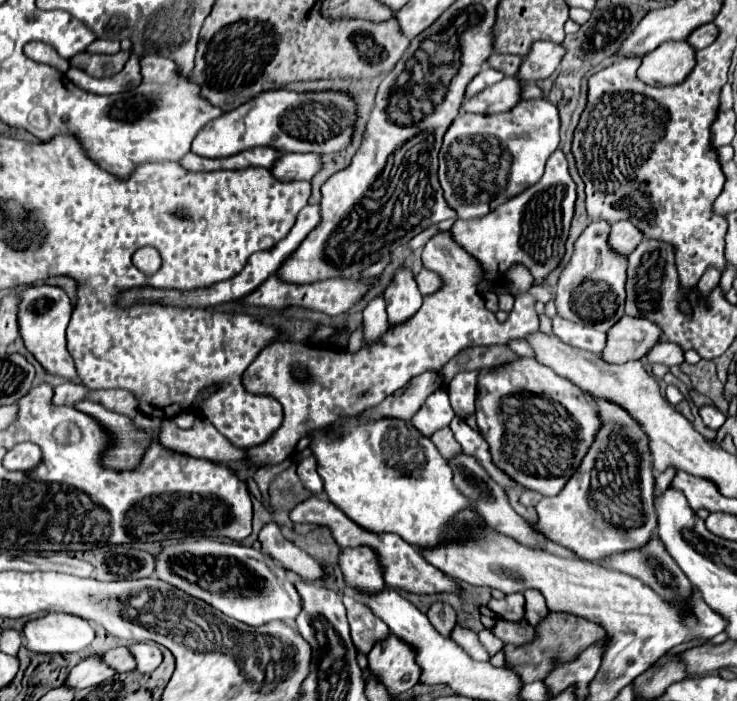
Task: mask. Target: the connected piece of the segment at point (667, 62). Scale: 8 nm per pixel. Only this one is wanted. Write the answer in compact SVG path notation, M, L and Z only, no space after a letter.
M687 40L663 42L655 52L643 56L637 76L649 86L669 86L687 78L693 66L695 50Z

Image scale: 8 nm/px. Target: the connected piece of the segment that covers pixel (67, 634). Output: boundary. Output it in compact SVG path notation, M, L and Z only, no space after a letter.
M55 612L27 622L23 638L33 652L81 652L93 642L95 628L79 616Z

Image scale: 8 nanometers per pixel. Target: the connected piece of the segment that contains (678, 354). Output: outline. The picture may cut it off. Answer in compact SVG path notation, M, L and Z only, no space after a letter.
M661 342L647 354L649 364L683 364L683 350L673 342Z

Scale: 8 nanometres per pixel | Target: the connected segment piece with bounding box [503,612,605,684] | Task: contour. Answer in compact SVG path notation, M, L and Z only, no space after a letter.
M551 612L537 628L535 628L535 640L521 644L521 646L513 646L513 644L505 644L503 652L505 652L505 662L509 670L513 670L523 684L535 682L535 680L543 680L547 676L547 672L551 670L551 662L563 662L563 660L571 660L575 658L583 648L587 648L589 644L601 640L605 636L603 628L599 628L599 624L591 622L591 620L583 620L579 616L573 614L563 614L563 612Z

